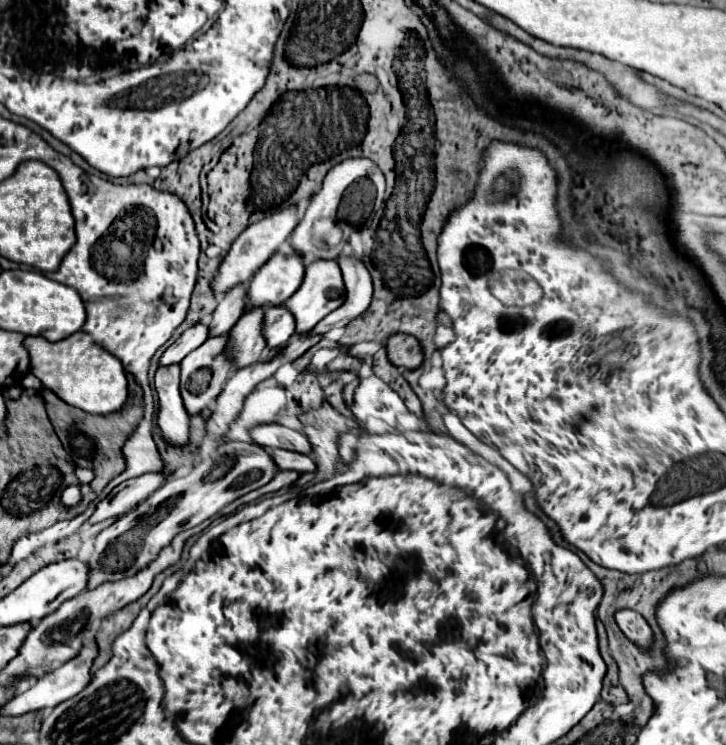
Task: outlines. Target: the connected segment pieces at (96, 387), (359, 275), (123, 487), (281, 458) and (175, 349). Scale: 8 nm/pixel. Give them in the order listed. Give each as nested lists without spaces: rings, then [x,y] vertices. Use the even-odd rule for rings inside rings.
[[[77,331],[57,343],[49,343],[45,337],[25,337],[23,343],[31,357],[31,373],[43,383],[43,387],[51,389],[71,407],[93,415],[109,415],[125,405],[127,375],[123,365],[115,359],[115,355],[95,345],[85,331]]]
[[[341,259],[339,261],[343,273],[345,273],[345,287],[347,287],[347,299],[345,307],[339,307],[333,315],[325,317],[311,333],[313,335],[325,335],[335,327],[345,329],[355,317],[363,315],[371,301],[373,301],[373,281],[369,271],[359,259]]]
[[[147,473],[139,479],[121,483],[103,501],[97,503],[95,515],[87,521],[87,525],[95,525],[95,523],[101,523],[105,519],[115,519],[115,517],[131,511],[141,499],[147,499],[165,481],[167,479],[163,473]]]
[[[275,449],[275,465],[279,469],[291,469],[297,473],[305,473],[305,471],[315,471],[315,463],[309,455],[301,455],[295,451],[285,451],[285,449]]]
[[[199,323],[191,329],[187,329],[161,357],[161,367],[171,367],[171,365],[179,365],[191,351],[195,351],[197,347],[201,347],[209,337],[209,327]]]

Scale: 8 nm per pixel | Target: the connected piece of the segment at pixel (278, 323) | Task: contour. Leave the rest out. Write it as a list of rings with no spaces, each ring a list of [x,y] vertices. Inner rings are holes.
[[[269,307],[263,319],[263,337],[267,347],[279,347],[295,335],[293,315],[285,311],[285,307]]]

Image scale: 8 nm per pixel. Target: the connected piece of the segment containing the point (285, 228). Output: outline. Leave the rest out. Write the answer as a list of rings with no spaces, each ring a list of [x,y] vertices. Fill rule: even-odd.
[[[275,211],[273,215],[267,215],[261,221],[253,223],[251,227],[247,227],[239,235],[239,239],[233,243],[231,251],[227,253],[227,257],[223,259],[223,263],[219,267],[219,273],[217,273],[215,281],[211,283],[213,293],[215,295],[225,295],[237,285],[249,285],[253,275],[283,247],[287,237],[291,237],[291,233],[297,227],[297,223],[299,223],[299,211]]]

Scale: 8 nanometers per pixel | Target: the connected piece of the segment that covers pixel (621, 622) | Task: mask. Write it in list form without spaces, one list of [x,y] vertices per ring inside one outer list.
[[[618,611],[615,614],[615,620],[621,630],[629,639],[633,639],[633,643],[637,645],[637,647],[641,647],[641,649],[651,649],[653,647],[653,641],[655,641],[655,637],[653,637],[653,631],[651,631],[651,627],[649,627],[649,623],[639,615],[639,613],[635,613],[635,611]]]

